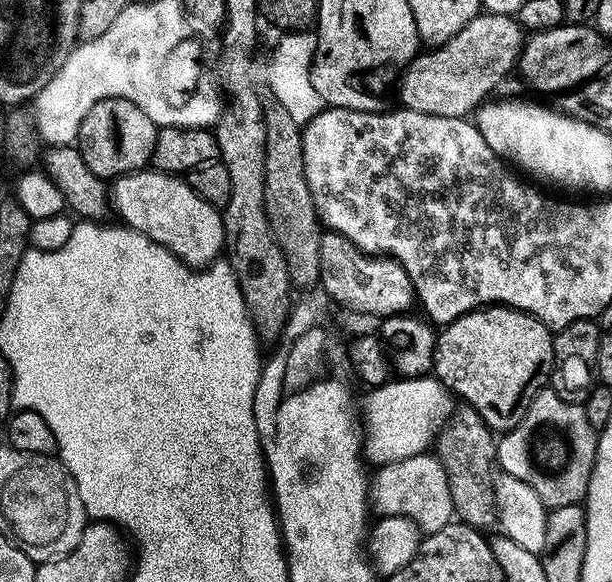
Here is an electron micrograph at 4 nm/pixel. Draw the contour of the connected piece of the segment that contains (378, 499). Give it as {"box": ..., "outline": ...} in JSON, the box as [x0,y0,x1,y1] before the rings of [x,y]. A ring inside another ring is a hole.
{"box":[370,453,454,533],"outline":[[[425,453],[406,457],[402,461],[385,463],[379,468],[380,471],[370,483],[370,503],[373,508],[380,510],[381,516],[401,515],[407,519],[412,519],[418,524],[421,532],[431,533],[442,529],[446,524],[453,522],[454,508],[452,498],[450,497],[450,485],[448,484],[448,475],[444,472],[444,465],[435,454]]]}

